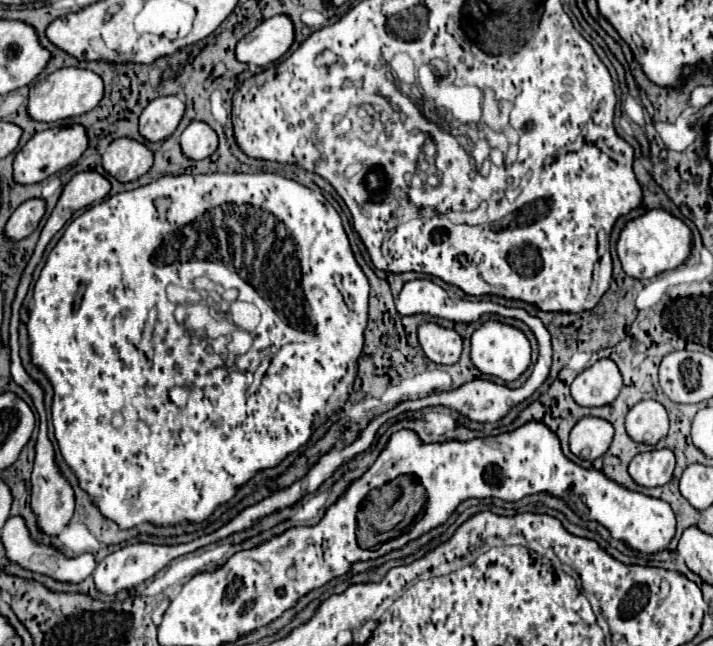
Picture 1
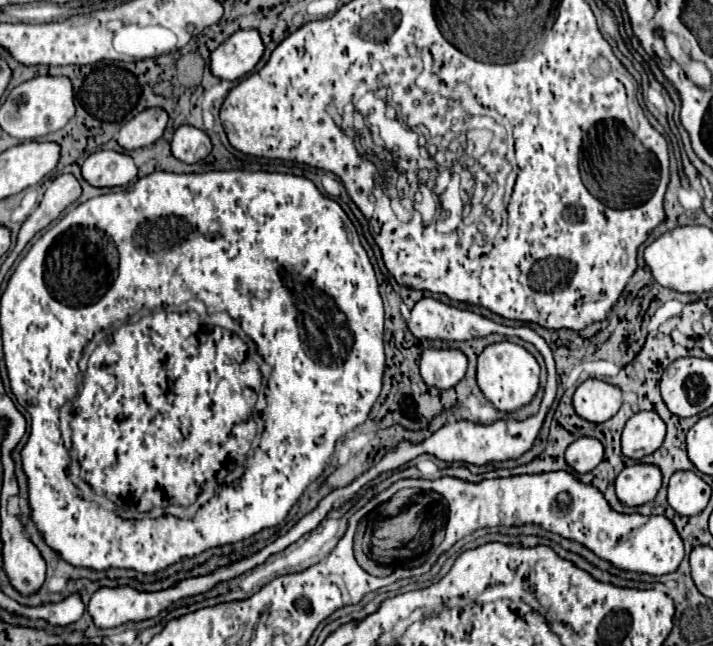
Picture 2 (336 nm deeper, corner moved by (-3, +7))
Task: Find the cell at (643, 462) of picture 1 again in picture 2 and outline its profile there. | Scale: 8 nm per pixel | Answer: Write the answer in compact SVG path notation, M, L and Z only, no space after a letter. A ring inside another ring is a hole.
M636 463L620 471L614 489L616 489L616 497L626 507L638 507L652 501L660 485L662 485L662 473L656 465Z

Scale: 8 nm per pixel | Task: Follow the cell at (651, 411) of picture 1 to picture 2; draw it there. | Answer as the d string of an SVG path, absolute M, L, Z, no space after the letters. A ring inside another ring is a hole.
M640 411L628 419L622 431L622 453L634 461L652 455L662 445L664 435L664 421L652 411Z

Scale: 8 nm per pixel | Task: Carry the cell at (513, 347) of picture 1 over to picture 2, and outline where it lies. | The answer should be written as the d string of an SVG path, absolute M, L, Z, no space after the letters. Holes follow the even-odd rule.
M502 341L488 345L478 357L478 387L484 397L504 413L514 413L520 407L528 405L540 385L540 365L538 361L520 345Z

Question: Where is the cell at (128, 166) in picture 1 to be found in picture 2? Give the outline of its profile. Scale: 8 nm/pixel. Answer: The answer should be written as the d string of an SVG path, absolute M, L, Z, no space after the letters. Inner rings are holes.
M96 151L82 165L82 177L92 187L122 187L136 177L138 169L130 155L118 151Z

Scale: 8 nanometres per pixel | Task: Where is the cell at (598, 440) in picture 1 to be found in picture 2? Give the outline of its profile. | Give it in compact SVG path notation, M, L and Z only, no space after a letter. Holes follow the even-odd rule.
M580 437L566 449L566 463L576 473L590 473L602 461L602 445L594 437Z

